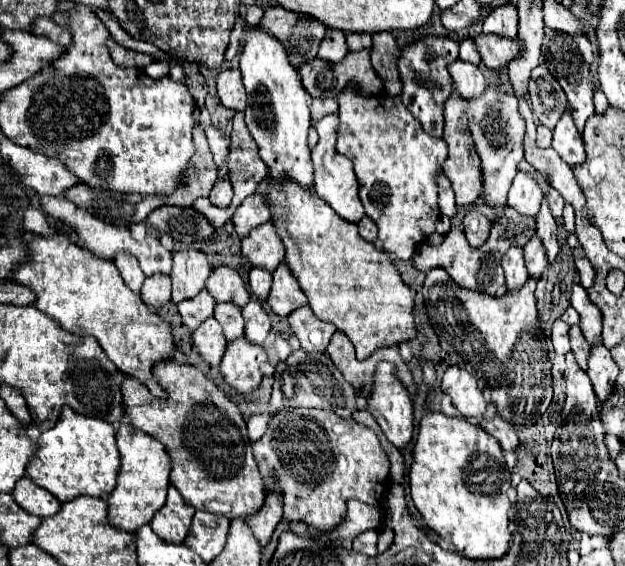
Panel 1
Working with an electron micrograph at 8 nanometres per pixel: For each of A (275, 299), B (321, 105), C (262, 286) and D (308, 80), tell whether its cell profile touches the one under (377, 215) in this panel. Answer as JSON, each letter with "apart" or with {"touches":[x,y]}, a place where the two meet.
{"A":"apart","B":{"touches":[337,104]},"C":"apart","D":{"touches":[346,85]}}

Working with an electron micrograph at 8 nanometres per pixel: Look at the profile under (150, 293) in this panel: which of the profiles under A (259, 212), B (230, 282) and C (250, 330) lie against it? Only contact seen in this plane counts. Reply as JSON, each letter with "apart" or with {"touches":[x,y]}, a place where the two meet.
{"A":"apart","B":"apart","C":"apart"}

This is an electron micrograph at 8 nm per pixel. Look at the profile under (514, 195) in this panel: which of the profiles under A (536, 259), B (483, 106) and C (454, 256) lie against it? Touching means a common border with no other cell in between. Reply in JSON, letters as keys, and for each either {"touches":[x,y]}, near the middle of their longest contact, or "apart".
{"A":"apart","B":{"touches":[510,187]},"C":{"touches":[519,212]}}

